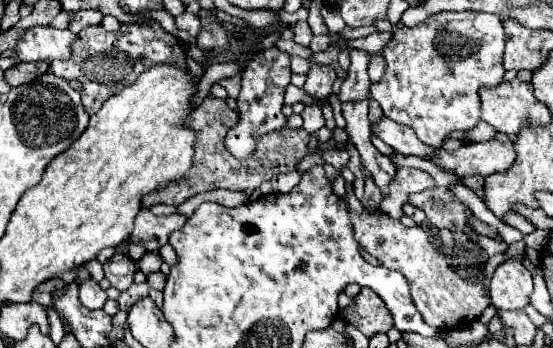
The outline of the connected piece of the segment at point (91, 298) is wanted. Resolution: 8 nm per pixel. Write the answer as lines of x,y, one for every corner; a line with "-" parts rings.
88,278
84,282
80,282
80,302
88,308
88,310
96,310
102,308
106,302
106,292
98,286
96,280

